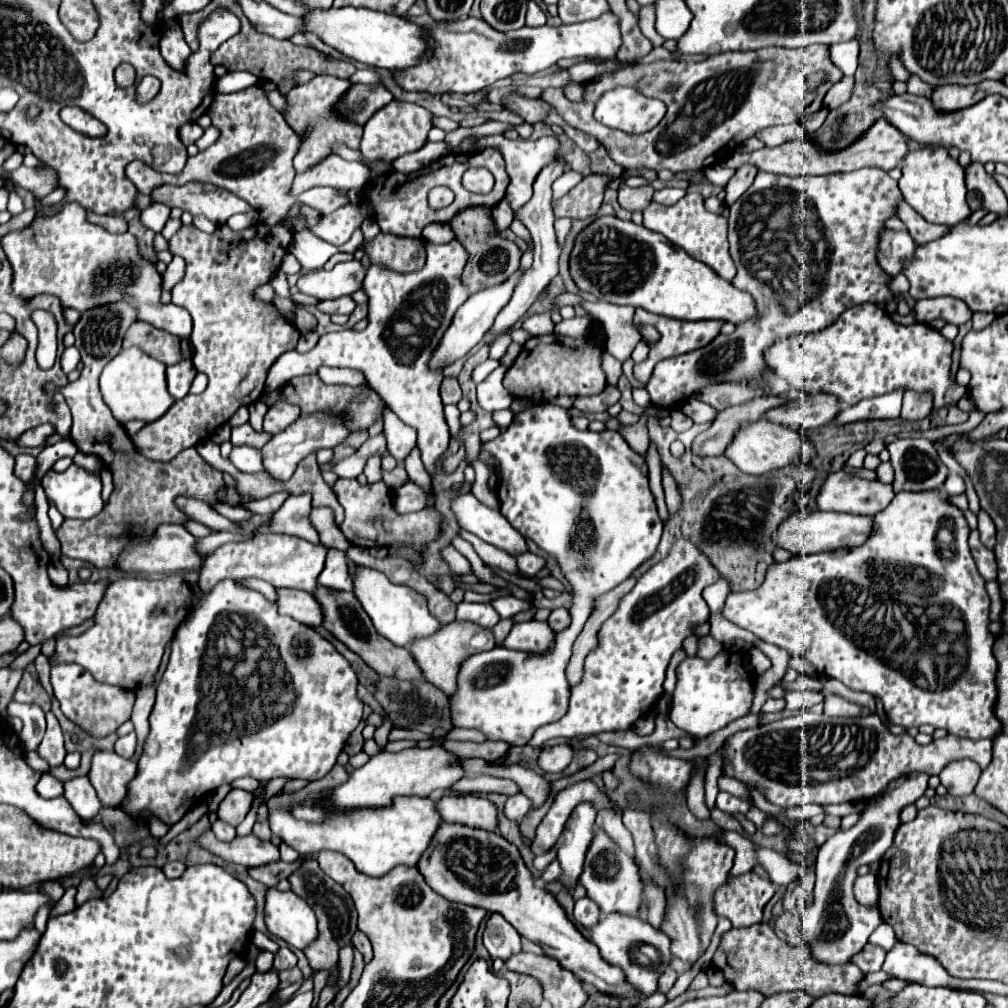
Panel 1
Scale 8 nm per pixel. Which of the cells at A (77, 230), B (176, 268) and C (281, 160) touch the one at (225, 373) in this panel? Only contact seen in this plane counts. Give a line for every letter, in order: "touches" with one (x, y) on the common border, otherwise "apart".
A: touches (189, 316)
B: touches (183, 271)
C: touches (279, 221)

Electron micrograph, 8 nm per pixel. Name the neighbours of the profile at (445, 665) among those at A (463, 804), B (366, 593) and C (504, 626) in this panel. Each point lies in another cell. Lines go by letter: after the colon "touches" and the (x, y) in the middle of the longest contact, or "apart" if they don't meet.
A: apart
B: touches (425, 637)
C: touches (493, 637)

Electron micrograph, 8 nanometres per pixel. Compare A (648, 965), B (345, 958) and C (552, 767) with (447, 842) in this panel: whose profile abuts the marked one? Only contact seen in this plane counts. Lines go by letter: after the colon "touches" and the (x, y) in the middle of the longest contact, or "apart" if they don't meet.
A: touches (612, 964)
B: apart
C: apart

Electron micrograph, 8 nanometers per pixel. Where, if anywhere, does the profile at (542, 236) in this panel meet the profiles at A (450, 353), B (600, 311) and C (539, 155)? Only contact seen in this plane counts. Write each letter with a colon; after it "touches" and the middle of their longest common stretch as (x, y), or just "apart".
A: touches (507, 303)
B: apart
C: touches (528, 200)

